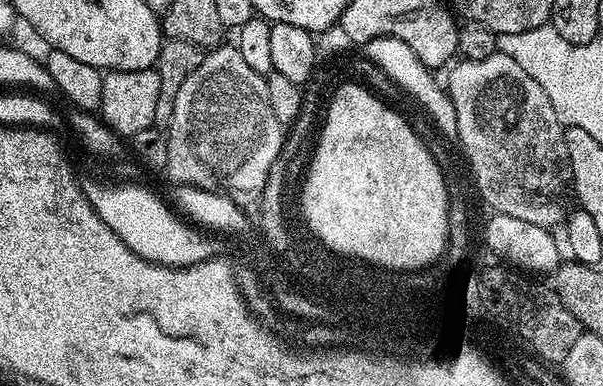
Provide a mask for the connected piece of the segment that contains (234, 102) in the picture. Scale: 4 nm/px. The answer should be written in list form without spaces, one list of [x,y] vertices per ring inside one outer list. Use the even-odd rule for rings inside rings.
[[[228,44],[211,48],[205,54],[200,67],[188,75],[177,92],[171,127],[165,134],[168,161],[164,173],[175,181],[175,186],[190,185],[194,189],[223,193],[225,197],[232,199],[232,203],[250,211],[256,205],[254,193],[262,195],[266,192],[266,183],[274,169],[274,160],[282,149],[284,126],[272,112],[266,77],[248,67],[238,48]]]

